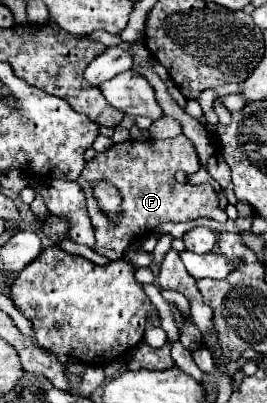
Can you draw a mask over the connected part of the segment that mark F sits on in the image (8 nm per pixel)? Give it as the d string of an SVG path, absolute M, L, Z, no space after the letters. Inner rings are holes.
M178 136L172 140L132 140L114 144L110 150L96 154L94 160L86 162L80 180L76 182L82 186L86 194L86 212L92 222L92 230L96 236L94 252L100 256L106 256L110 260L122 258L124 250L152 234L160 224L164 222L188 222L196 218L212 218L218 222L226 222L228 216L220 208L218 196L210 184L180 184L176 182L174 174L183 171L187 174L196 173L199 170L198 158L194 144L186 136ZM94 182L112 182L122 196L122 220L120 224L112 224L104 214L98 210L94 196L92 196L92 184Z

